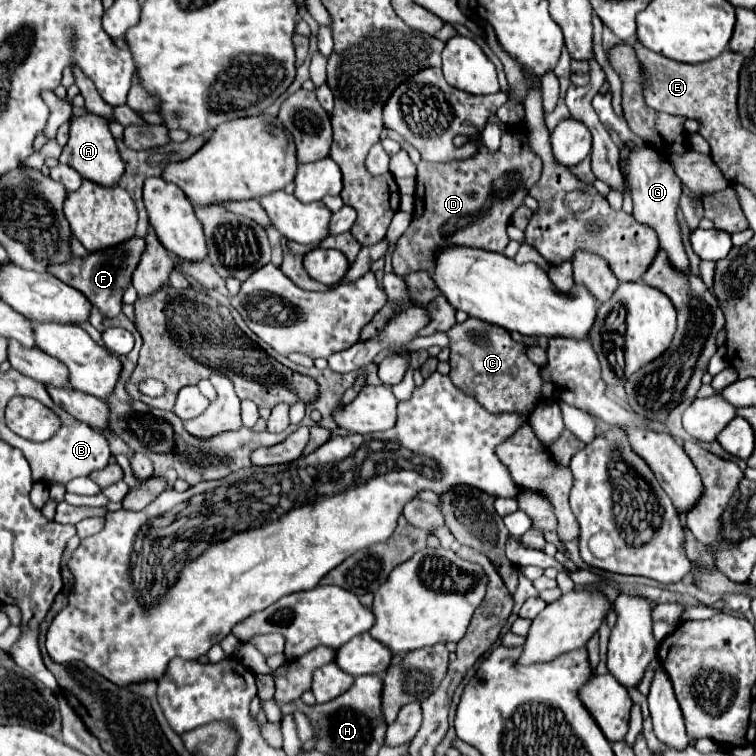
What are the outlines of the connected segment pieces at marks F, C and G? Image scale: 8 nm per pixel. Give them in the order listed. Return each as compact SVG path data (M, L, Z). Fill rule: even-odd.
M134 237L134 239L130 239L130 241L126 241L126 243L118 245L118 247L110 247L110 249L104 249L104 251L90 253L86 259L72 257L64 265L52 265L52 267L48 267L48 271L54 277L58 277L60 281L64 281L66 285L78 289L94 307L100 309L102 317L114 319L114 317L120 315L122 293L124 293L124 289L128 287L128 283L132 279L132 271L136 269L144 247L146 247L144 239Z
M472 317L456 323L446 335L450 341L450 379L456 387L472 395L490 413L516 411L530 415L536 409L542 401L542 375L540 367L526 357L524 343L516 343L504 327L492 327L492 323L480 323Z
M628 141L628 147L630 147L630 155L626 159L626 173L628 173L630 187L632 187L634 217L638 223L652 227L656 231L656 235L660 239L660 249L664 249L668 253L668 263L672 263L672 267L676 271L690 275L690 261L686 257L686 251L682 245L682 231L680 231L680 225L676 219L678 201L682 195L682 181L670 167L670 163L662 155L658 155L656 149L652 149L652 147L636 149L632 141Z

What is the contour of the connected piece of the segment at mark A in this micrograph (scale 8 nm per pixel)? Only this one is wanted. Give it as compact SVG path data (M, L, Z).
M92 113L72 119L70 139L64 145L64 151L60 155L60 163L70 165L72 169L76 169L82 175L82 179L88 179L88 181L102 185L102 187L118 185L120 177L124 175L124 161L118 153L114 137L108 129L108 121L102 119L100 115L92 115Z

